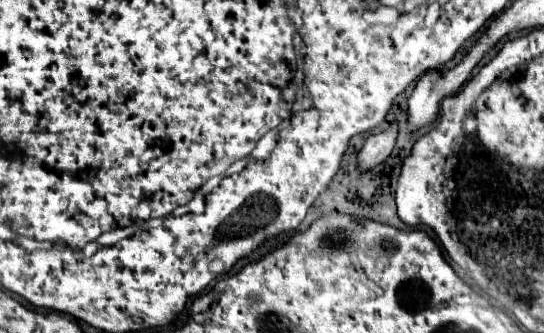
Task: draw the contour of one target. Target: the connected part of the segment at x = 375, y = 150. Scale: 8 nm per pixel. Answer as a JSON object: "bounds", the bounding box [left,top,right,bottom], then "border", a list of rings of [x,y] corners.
{"bounds":[358,123,398,175],"border":[[[392,123],[386,131],[378,135],[370,135],[366,139],[364,147],[358,153],[358,171],[362,175],[370,173],[374,167],[382,165],[388,159],[388,155],[392,153],[394,141],[396,141],[396,133],[398,133],[398,127]]]}

